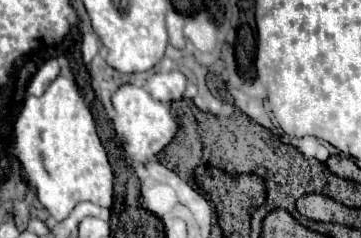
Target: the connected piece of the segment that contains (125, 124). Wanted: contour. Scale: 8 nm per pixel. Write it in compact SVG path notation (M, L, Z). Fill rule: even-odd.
M123 85L123 87L119 87L115 91L115 95L111 97L111 101L113 101L113 107L115 107L115 117L113 117L115 131L117 131L119 139L123 141L125 155L129 159L133 159L137 165L145 165L149 161L149 157L155 157L159 151L163 151L163 147L177 133L177 123L171 117L169 109L163 103L155 101L141 87Z

